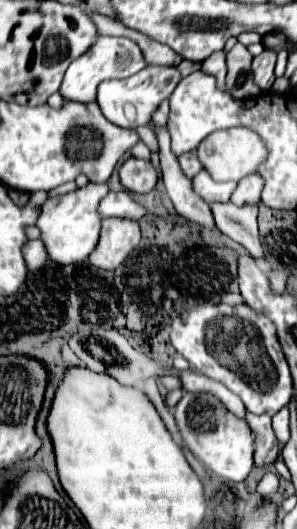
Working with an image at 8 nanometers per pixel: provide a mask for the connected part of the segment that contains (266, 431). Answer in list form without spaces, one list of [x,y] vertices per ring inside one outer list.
[[[248,413],[248,425],[256,433],[256,451],[254,451],[254,461],[256,467],[262,469],[264,465],[270,465],[278,459],[280,455],[280,445],[274,435],[274,429],[270,425],[270,417],[256,417]]]

